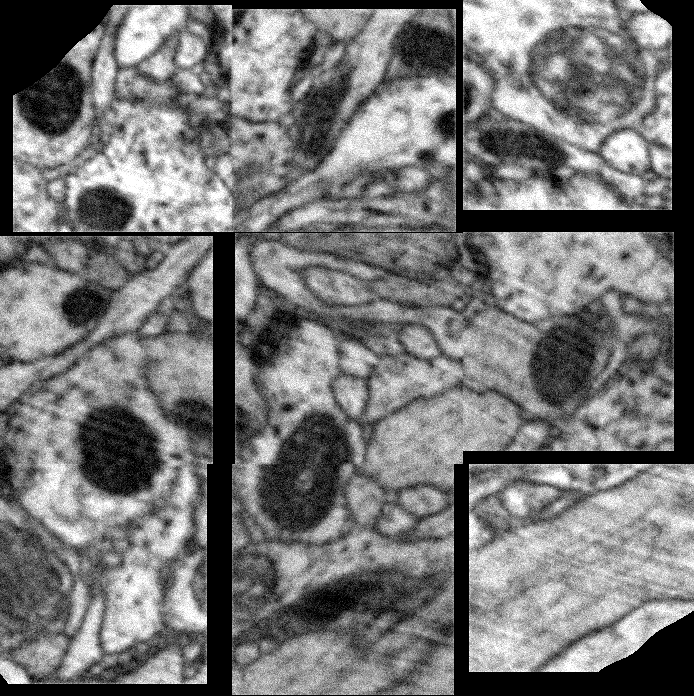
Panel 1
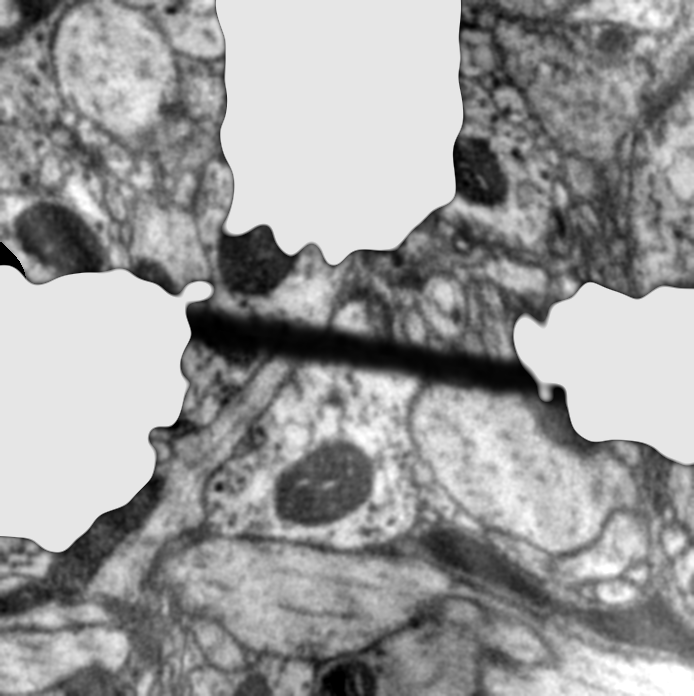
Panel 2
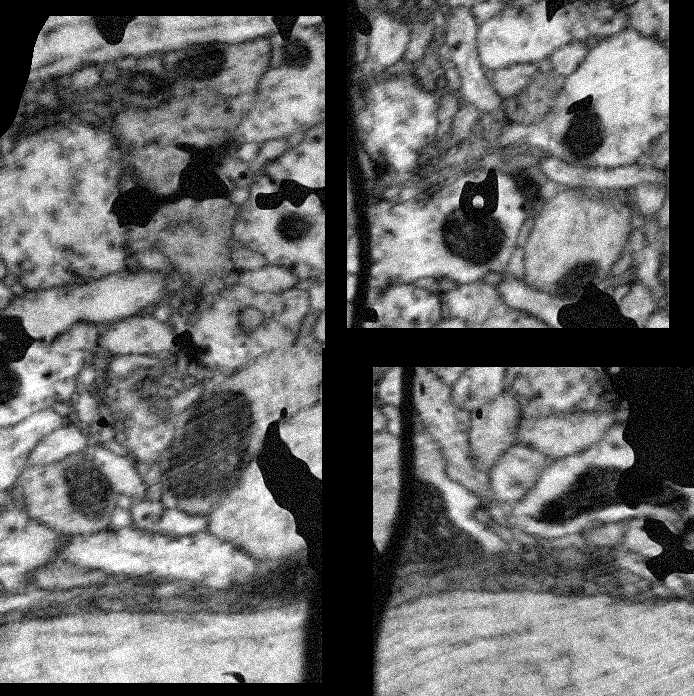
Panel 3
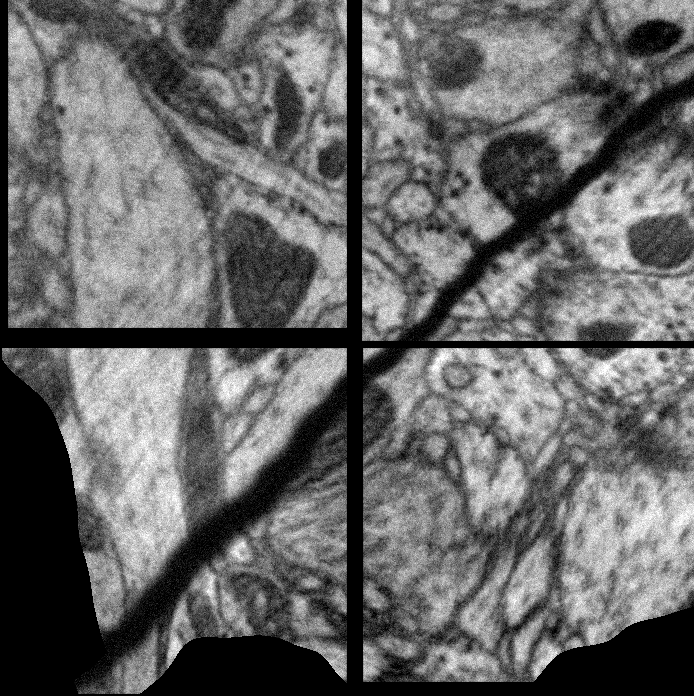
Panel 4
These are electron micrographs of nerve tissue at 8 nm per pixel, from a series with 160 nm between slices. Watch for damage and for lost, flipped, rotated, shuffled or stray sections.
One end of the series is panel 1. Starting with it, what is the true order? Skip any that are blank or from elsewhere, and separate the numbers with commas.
1, 3, 4, 2

